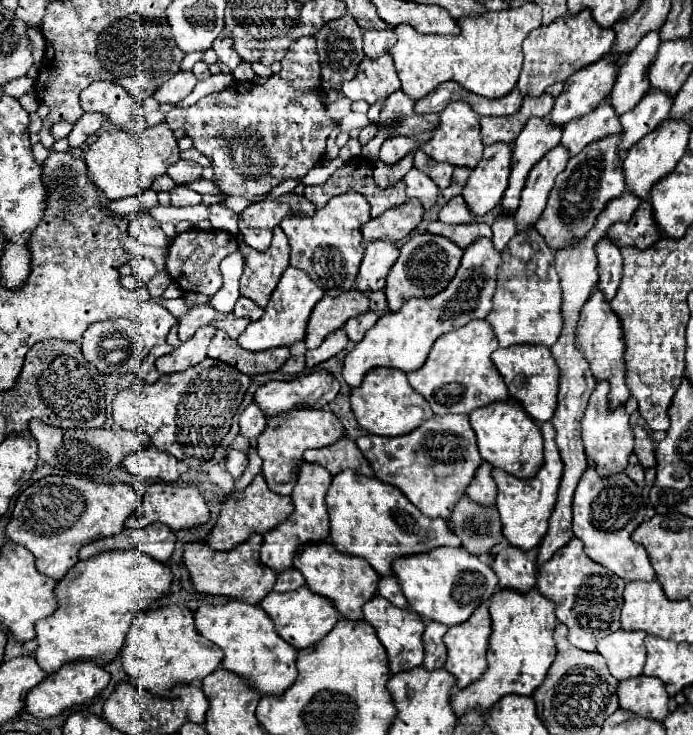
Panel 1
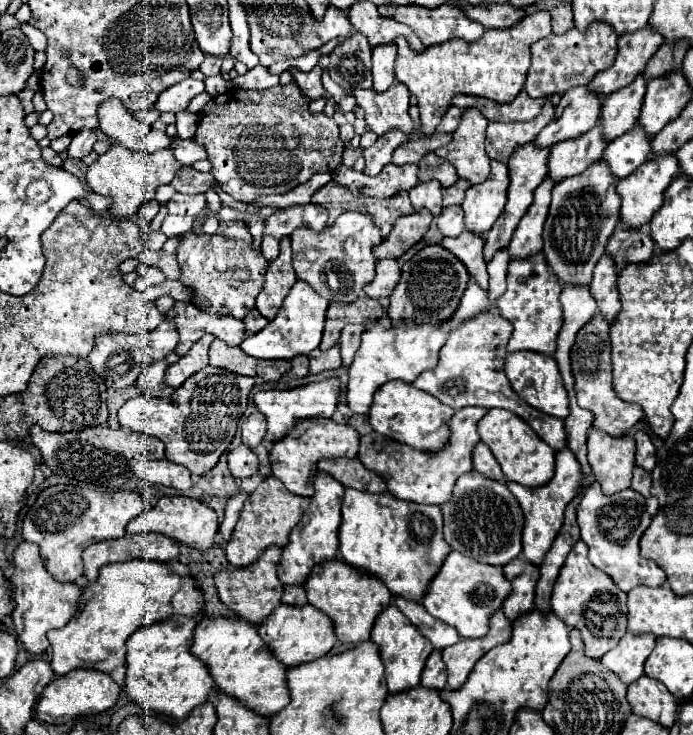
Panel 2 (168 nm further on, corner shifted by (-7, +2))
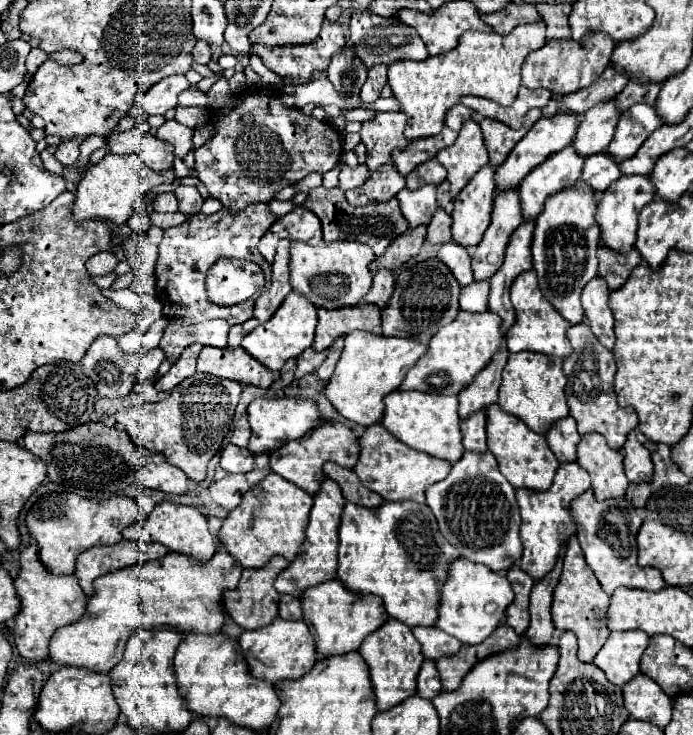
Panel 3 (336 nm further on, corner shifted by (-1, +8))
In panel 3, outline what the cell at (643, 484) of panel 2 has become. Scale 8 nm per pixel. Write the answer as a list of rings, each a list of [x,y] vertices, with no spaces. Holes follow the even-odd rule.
[[[631,484],[627,488],[627,500],[633,502],[635,508],[645,508],[649,494],[651,494],[649,484]]]

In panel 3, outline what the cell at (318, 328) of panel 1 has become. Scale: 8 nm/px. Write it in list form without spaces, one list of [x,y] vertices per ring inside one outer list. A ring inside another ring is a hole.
[[[361,304],[355,308],[339,308],[339,310],[325,310],[319,308],[319,324],[315,330],[315,342],[313,342],[313,350],[321,352],[331,348],[331,344],[339,338],[345,336],[349,330],[365,330],[365,332],[379,332],[381,326],[381,308],[377,308],[375,304]]]

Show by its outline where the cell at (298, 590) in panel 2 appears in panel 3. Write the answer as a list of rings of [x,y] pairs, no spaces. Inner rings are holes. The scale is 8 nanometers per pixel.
[[[281,594],[281,602],[279,602],[279,616],[285,620],[301,620],[301,602],[293,596]]]

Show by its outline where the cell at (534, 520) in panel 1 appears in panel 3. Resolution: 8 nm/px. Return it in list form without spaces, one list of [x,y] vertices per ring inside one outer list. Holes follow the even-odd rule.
[[[561,464],[555,482],[547,492],[535,492],[535,490],[517,490],[517,502],[521,508],[521,542],[523,542],[523,556],[521,556],[521,568],[537,582],[541,576],[545,576],[553,564],[557,562],[561,546],[577,534],[575,522],[569,514],[569,504],[573,498],[581,496],[591,488],[589,474],[579,464]]]

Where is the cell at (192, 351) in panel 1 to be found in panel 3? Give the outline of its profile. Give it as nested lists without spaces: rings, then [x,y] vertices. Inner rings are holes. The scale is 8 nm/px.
[[[193,344],[193,346],[185,348],[185,352],[171,366],[171,370],[155,382],[155,388],[157,390],[173,390],[177,384],[181,384],[183,380],[191,378],[195,374],[195,362],[197,362],[197,356],[199,356],[201,348],[203,348],[201,344]]]

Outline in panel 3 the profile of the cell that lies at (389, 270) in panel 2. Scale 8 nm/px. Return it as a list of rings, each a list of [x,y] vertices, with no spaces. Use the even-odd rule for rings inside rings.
[[[379,270],[373,276],[373,286],[371,286],[369,294],[365,296],[365,302],[375,304],[379,308],[385,308],[391,294],[393,294],[393,288],[395,288],[395,278],[393,278],[391,270]]]

